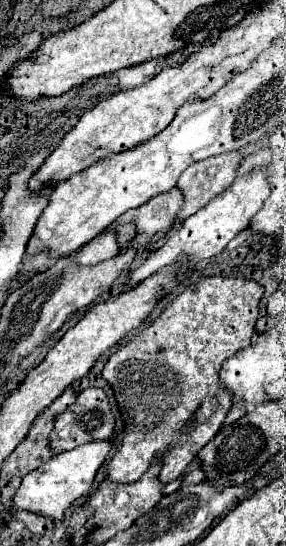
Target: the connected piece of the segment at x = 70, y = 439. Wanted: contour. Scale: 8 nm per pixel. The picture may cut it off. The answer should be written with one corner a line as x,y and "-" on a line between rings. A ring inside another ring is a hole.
87,388
77,396
75,404
67,412
59,414
59,418
55,420
55,430
51,432
51,446
55,448
55,452
63,452
63,450
71,450
81,444
93,442
93,440
107,440
113,434
115,434
115,416
113,416
105,390

